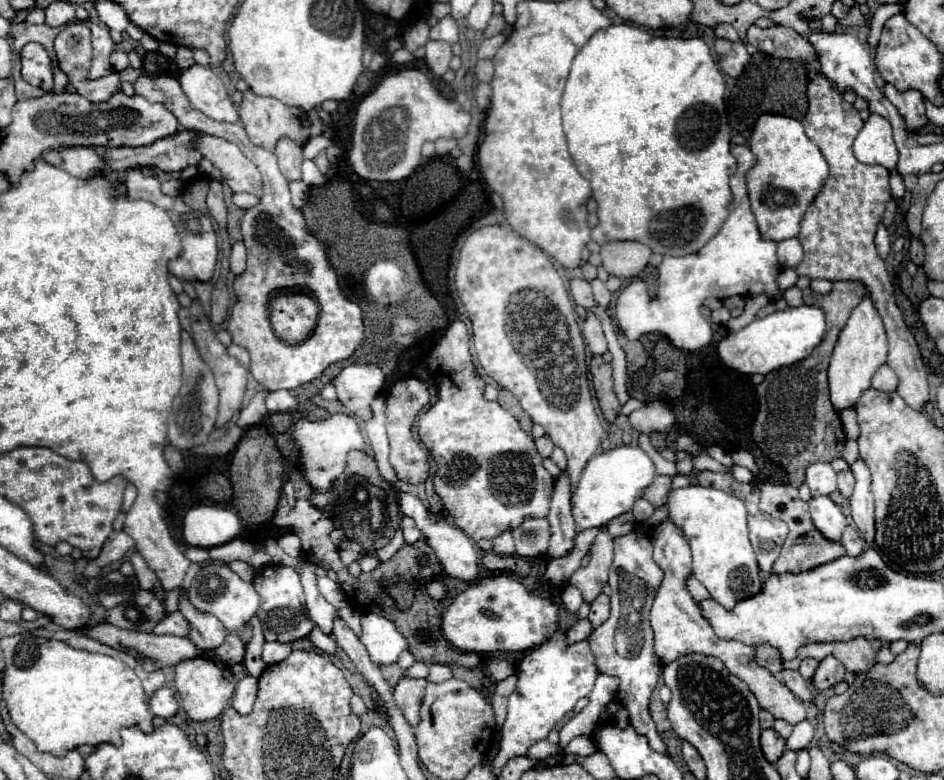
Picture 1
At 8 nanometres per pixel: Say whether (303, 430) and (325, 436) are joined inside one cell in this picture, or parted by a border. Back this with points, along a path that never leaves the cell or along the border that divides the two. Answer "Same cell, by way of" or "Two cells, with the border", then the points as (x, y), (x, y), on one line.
Same cell, by way of (314, 434)

